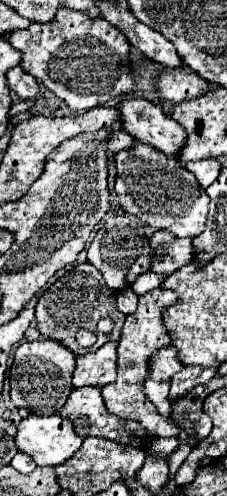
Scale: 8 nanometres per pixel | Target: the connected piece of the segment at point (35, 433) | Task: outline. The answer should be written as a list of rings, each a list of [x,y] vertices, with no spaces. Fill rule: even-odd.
[[[28,414],[18,424],[16,446],[20,452],[34,458],[38,466],[58,466],[70,458],[82,444],[74,426],[66,418]]]

